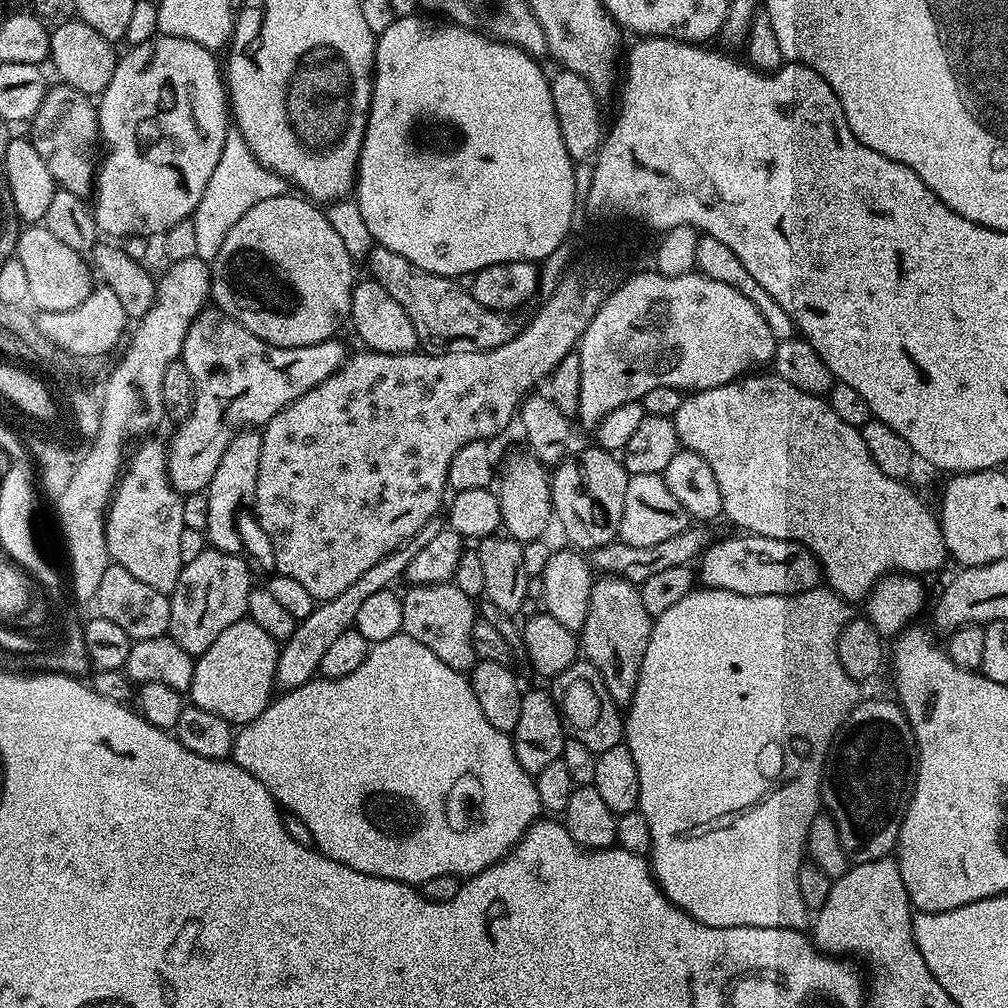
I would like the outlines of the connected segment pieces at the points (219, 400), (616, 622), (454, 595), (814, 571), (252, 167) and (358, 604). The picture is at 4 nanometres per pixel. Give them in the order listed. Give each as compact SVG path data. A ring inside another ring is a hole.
M205 307L186 334L182 353L182 363L194 382L196 397L192 403L192 413L175 425L176 433L173 434L172 441L167 441L166 444L168 477L172 487L181 494L204 492L214 478L214 470L218 470L218 462L222 462L222 454L226 454L226 446L230 446L237 432L249 426L268 424L274 414L290 406L290 402L302 398L306 390L318 386L342 367L346 351L344 352L338 341L339 339L333 338L318 342L314 346L279 348L250 334L246 326L230 319L219 308Z
M607 574L601 575L593 583L590 590L590 610L586 610L586 622L578 633L578 644L582 649L583 659L600 671L611 703L621 706L631 704L653 623L654 617L646 614L646 606L642 606L642 594L637 585L623 580L621 576Z
M422 584L407 589L402 596L402 630L410 638L422 642L426 650L434 650L446 666L465 674L477 664L478 657L472 641L472 627L478 619L478 608L473 597L462 594L456 585Z
M736 534L729 540L717 539L708 545L704 555L698 561L698 580L705 588L721 588L734 594L747 596L796 596L800 592L809 592L822 580L822 569L809 548L804 548L793 540L779 540L751 534Z
M226 146L222 150L218 164L206 184L205 193L202 194L202 201L192 215L196 256L200 260L211 262L216 259L222 243L226 240L226 234L234 228L234 223L238 222L251 206L256 206L258 202L262 202L266 198L283 196L290 188L288 181L283 176L261 166L253 158L252 152L247 146L232 147Z
M433 518L430 522L426 522L426 526L418 530L418 534L414 534L406 543L401 544L390 554L386 554L382 562L374 562L374 566L370 566L370 570L366 570L366 574L362 574L358 582L352 583L347 590L342 590L338 598L317 603L314 611L305 620L297 623L292 637L283 641L276 657L275 687L280 690L297 688L313 679L319 673L322 654L326 654L326 649L341 634L346 634L348 628L355 625L358 609L362 607L364 600L370 598L370 594L375 594L377 590L392 588L395 580L399 581L403 577L406 566L410 566L410 558L414 558L414 554L418 554L422 546L427 546L439 532L445 531L445 528L445 521L440 518Z

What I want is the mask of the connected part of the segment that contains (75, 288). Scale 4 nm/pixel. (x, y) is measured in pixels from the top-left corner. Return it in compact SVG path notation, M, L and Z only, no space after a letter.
M30 224L21 229L15 257L25 267L29 301L34 302L39 311L72 310L80 306L94 289L94 276L87 259L70 246L63 245L43 224Z

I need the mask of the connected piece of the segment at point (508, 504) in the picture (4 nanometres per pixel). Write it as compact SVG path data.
M526 446L510 451L498 468L496 493L499 498L499 514L503 531L523 544L539 541L551 517L551 479L547 467Z

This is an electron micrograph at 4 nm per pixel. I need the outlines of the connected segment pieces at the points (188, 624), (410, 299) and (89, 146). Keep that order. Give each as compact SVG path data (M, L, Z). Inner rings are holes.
M208 546L202 554L198 554L198 558L194 558L194 562L181 568L176 589L170 594L172 605L168 631L186 654L198 658L214 646L214 638L218 638L226 626L234 626L234 622L247 617L254 581L242 557L235 552L219 552Z
M373 247L366 257L367 264L367 275L376 280L378 286L382 286L382 290L386 290L386 294L390 294L390 298L394 298L394 302L398 302L402 310L406 310L406 314L410 314L410 322L414 322L414 334L418 334L418 345L429 356L485 352L512 341L527 324L528 318L527 315L524 316L525 313L492 311L473 298L471 291L465 285L464 288L460 285L463 283L459 279L422 270L414 266L414 262L406 262L402 254L394 254L394 250Z
M60 82L57 85L57 88L56 85L49 87L42 106L38 106L32 116L30 139L57 185L70 194L87 197L93 191L98 171L98 156L92 153L100 140L98 108L83 92L74 90L69 84Z

